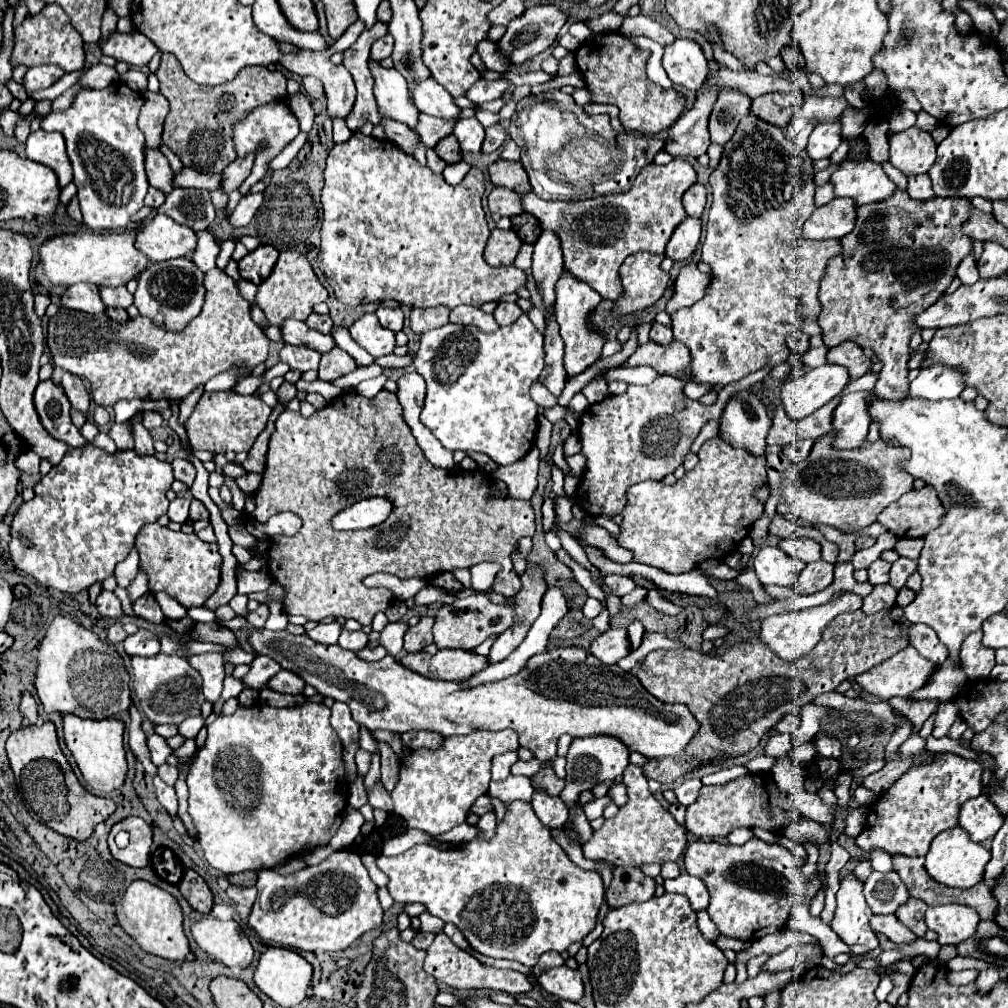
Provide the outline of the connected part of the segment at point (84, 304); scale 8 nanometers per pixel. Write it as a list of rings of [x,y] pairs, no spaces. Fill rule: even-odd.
[[[73,284],[61,298],[61,304],[71,310],[81,310],[89,314],[105,314],[105,304],[99,296],[99,288],[95,284]]]

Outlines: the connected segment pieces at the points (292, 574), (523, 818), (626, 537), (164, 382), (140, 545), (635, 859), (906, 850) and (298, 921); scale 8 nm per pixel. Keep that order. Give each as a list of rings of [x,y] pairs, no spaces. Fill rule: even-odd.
[[[381,390],[375,398],[343,392],[309,418],[289,410],[279,414],[275,432],[269,440],[263,482],[255,492],[257,508],[253,516],[259,522],[267,522],[267,518],[273,514],[289,510],[303,520],[301,530],[293,538],[277,536],[271,540],[269,574],[273,580],[287,588],[287,614],[301,614],[315,622],[343,616],[367,626],[371,624],[373,616],[387,610],[393,600],[393,594],[385,588],[363,586],[363,578],[373,572],[389,572],[395,576],[427,580],[437,572],[469,568],[485,560],[499,562],[501,566],[511,564],[511,554],[517,548],[521,536],[533,538],[535,534],[535,514],[531,502],[515,500],[509,496],[489,498],[487,502],[487,492],[489,478],[483,472],[449,472],[433,466],[423,456],[411,434],[411,428],[403,420],[401,404],[393,392]],[[367,496],[387,496],[387,500],[397,506],[397,534],[373,534],[367,542],[365,536],[331,534],[331,516]]]
[[[523,800],[505,804],[505,818],[497,824],[493,838],[477,836],[471,842],[445,852],[429,844],[419,844],[399,856],[381,854],[377,864],[389,876],[387,890],[395,902],[421,902],[427,906],[429,914],[457,924],[475,952],[517,960],[529,968],[537,964],[543,952],[563,952],[573,942],[581,942],[595,928],[597,912],[605,898],[601,874],[597,870],[583,870],[571,862],[563,848],[553,840],[551,830],[535,816],[531,802]]]
[[[721,436],[709,438],[701,446],[697,456],[699,456],[699,464],[691,472],[687,472],[681,480],[677,480],[673,486],[663,486],[661,482],[653,482],[647,488],[647,480],[645,480],[629,488],[627,506],[623,512],[621,536],[617,542],[619,546],[633,552],[635,562],[661,568],[669,574],[683,574],[693,570],[705,558],[723,560],[727,554],[731,554],[737,548],[737,544],[749,534],[751,524],[761,516],[763,506],[757,504],[757,500],[753,500],[753,490],[757,488],[757,484],[763,484],[767,478],[765,460],[757,460],[755,456],[749,456],[739,448],[729,446],[727,442],[721,440]]]
[[[223,270],[205,274],[207,300],[197,320],[175,334],[157,328],[149,318],[137,316],[129,324],[113,324],[109,318],[93,320],[87,314],[61,310],[49,320],[47,346],[53,364],[91,382],[91,396],[99,406],[113,406],[119,400],[183,400],[195,388],[205,386],[213,376],[241,368],[241,378],[267,360],[269,338],[251,320],[251,302],[245,300],[237,284]]]
[[[157,522],[145,524],[137,534],[135,548],[141,556],[141,570],[149,578],[149,592],[165,592],[185,608],[203,606],[203,602],[215,592],[219,584],[221,554],[217,544],[203,542],[197,534],[173,532]]]
[[[629,764],[623,772],[623,782],[627,784],[629,800],[617,812],[615,818],[605,820],[605,824],[593,834],[593,838],[583,846],[583,854],[589,860],[609,860],[615,866],[641,866],[645,862],[663,864],[667,860],[679,860],[687,848],[687,830],[681,826],[667,808],[649,792],[647,778],[643,770]]]
[[[911,734],[899,748],[901,758],[911,758],[911,756],[929,756],[933,754],[931,762],[925,764],[917,764],[911,766],[899,780],[897,784],[893,784],[875,804],[871,804],[869,808],[869,816],[867,816],[867,828],[857,836],[855,844],[869,854],[869,850],[873,848],[883,848],[889,854],[905,854],[905,856],[925,856],[929,852],[929,846],[933,842],[933,838],[949,828],[955,828],[959,822],[959,812],[961,812],[961,804],[965,804],[965,800],[975,798],[983,792],[983,764],[979,760],[967,760],[963,756],[957,756],[953,752],[929,752],[925,748],[925,738],[921,738],[919,734]]]
[[[337,850],[317,866],[307,866],[293,874],[279,874],[277,870],[259,872],[257,878],[257,900],[253,904],[249,924],[267,942],[277,942],[293,950],[309,952],[341,952],[349,948],[359,936],[369,930],[381,928],[383,908],[377,898],[377,884],[369,878],[361,856],[353,850]]]

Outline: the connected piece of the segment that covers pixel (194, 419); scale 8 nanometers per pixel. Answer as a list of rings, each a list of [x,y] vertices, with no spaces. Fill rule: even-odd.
[[[231,390],[227,392],[205,392],[197,402],[191,418],[185,424],[189,442],[195,450],[209,450],[213,454],[223,454],[227,450],[233,452],[249,452],[257,436],[265,430],[271,408],[255,396],[241,396]]]

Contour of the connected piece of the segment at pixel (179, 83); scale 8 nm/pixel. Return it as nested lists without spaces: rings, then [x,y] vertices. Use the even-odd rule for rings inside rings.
[[[163,54],[161,58],[161,64],[155,72],[155,76],[159,78],[161,82],[161,94],[169,100],[171,104],[171,110],[167,114],[167,120],[165,120],[165,130],[163,130],[163,142],[179,156],[179,160],[183,162],[183,166],[189,166],[197,172],[223,172],[227,164],[231,164],[237,154],[235,154],[235,148],[233,148],[233,126],[243,120],[253,108],[269,102],[269,100],[275,100],[275,98],[285,98],[287,96],[287,78],[283,72],[279,70],[269,70],[265,66],[245,66],[231,82],[225,82],[225,84],[219,84],[219,86],[201,86],[197,82],[193,82],[189,76],[185,76],[179,60],[175,60],[173,54]]]

